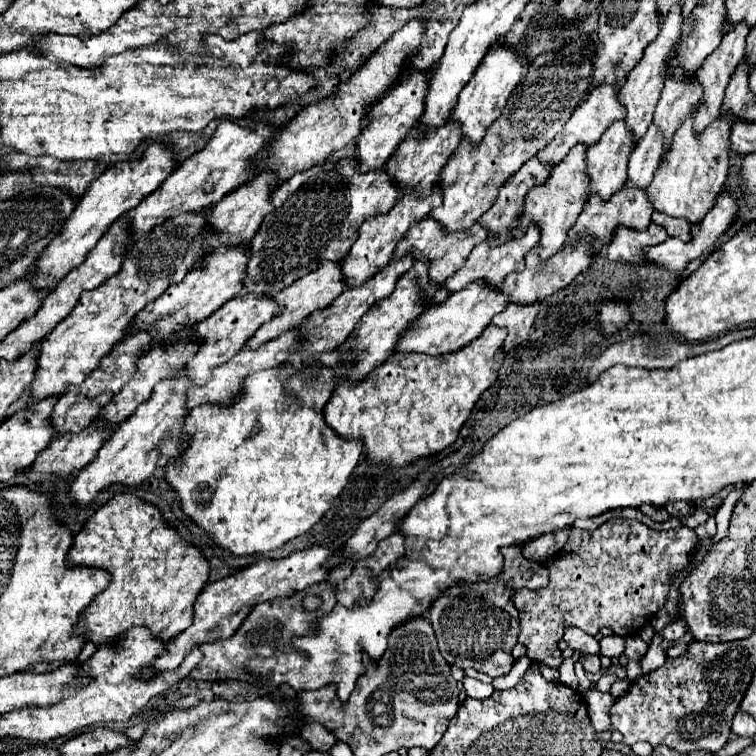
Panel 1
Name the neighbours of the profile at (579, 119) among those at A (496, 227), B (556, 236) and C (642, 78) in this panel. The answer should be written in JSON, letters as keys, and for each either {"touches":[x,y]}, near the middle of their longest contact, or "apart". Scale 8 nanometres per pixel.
{"A":{"touches":[543,162]},"B":{"touches":[569,151]},"C":{"touches":[622,105]}}

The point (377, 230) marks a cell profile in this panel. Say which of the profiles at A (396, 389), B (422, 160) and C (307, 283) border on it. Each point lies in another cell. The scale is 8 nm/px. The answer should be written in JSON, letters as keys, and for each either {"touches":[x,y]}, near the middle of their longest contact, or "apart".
{"A":"apart","B":{"touches":[418,194]},"C":{"touches":[342,274]}}

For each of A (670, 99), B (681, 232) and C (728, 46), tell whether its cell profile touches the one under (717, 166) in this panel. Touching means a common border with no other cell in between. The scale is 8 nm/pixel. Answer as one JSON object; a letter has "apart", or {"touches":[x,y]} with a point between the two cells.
{"A":{"touches":[676,130]},"B":{"touches":[674,217]},"C":{"touches":[704,130]}}

